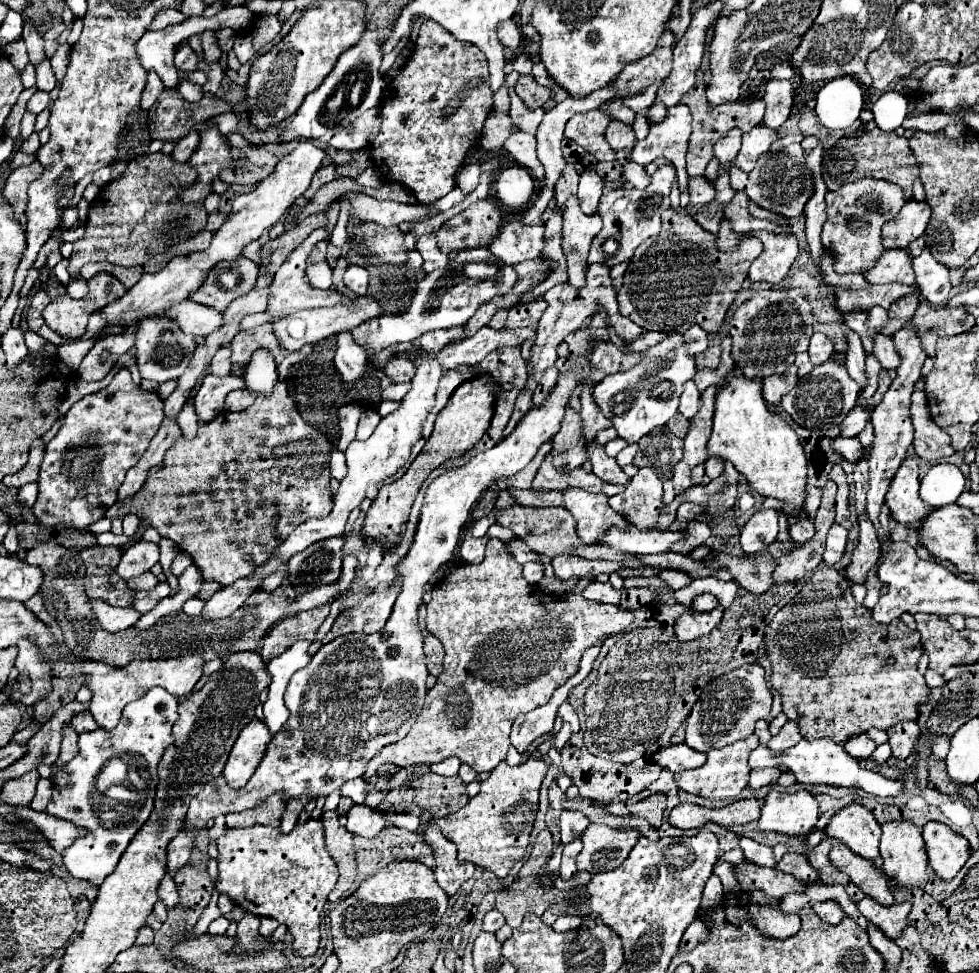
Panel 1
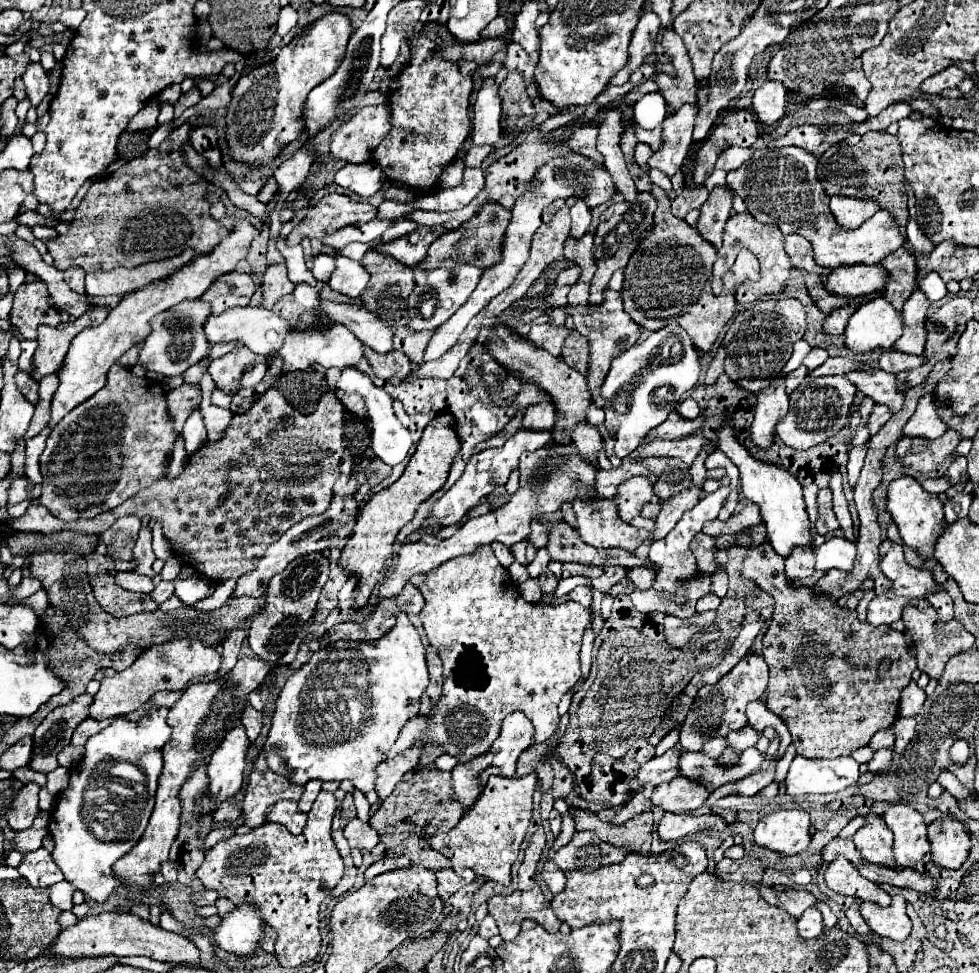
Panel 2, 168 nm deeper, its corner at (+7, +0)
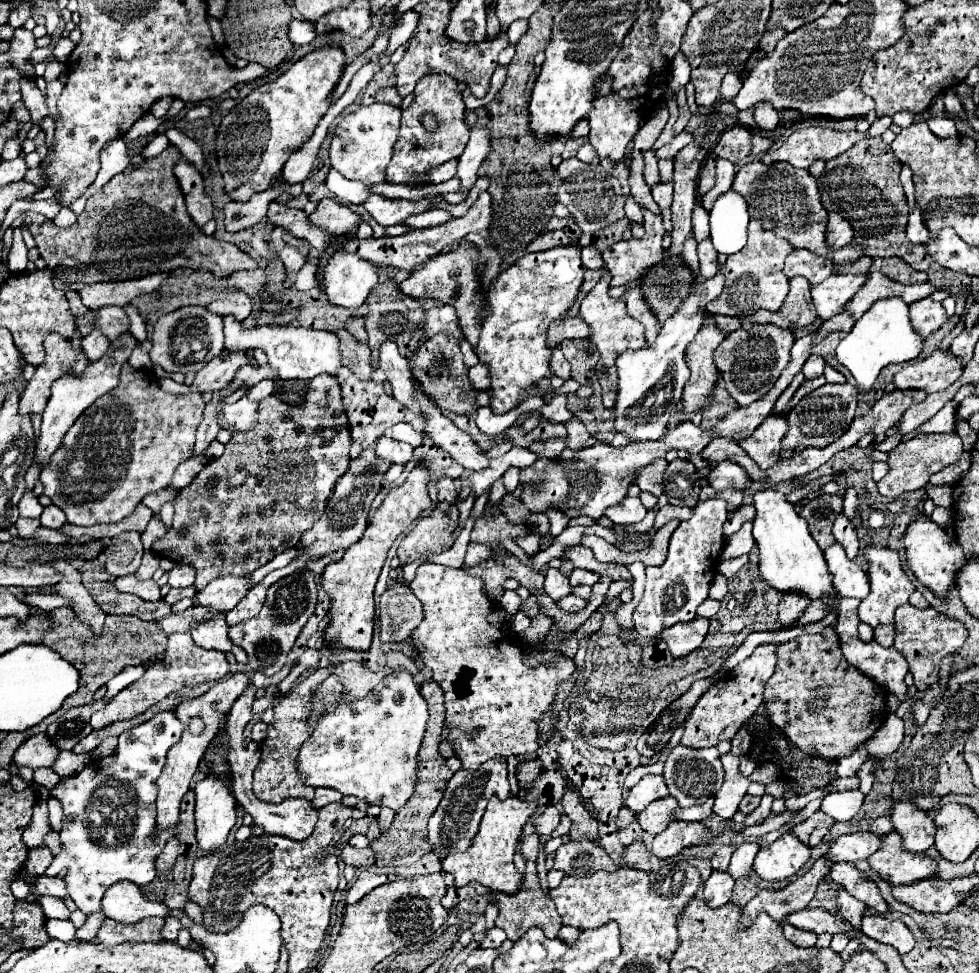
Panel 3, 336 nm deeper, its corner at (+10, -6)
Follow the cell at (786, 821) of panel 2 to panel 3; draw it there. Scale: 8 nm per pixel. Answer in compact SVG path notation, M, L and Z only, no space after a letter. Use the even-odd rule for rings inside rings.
M792 832L782 834L770 846L762 846L754 860L754 872L762 880L784 880L810 860L810 848Z

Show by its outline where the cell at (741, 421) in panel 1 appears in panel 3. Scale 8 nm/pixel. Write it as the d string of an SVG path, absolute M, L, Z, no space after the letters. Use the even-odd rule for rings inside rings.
M778 490L754 492L754 540L760 550L760 576L780 592L804 592L810 600L832 594L832 576L822 550L810 536L808 522L796 512L796 506Z

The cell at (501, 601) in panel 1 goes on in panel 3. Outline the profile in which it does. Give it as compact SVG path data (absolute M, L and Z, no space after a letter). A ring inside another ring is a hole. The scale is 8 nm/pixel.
M420 564L418 566L418 572L416 572L416 578L412 580L410 584L412 592L418 596L418 600L422 602L422 608L424 608L424 620L420 622L418 628L412 630L412 644L416 646L416 650L420 652L422 656L422 662L424 666L430 668L432 672L432 678L440 684L440 688L444 690L444 696L446 696L446 722L448 722L448 742L454 750L454 756L462 762L462 768L464 770L476 770L482 762L494 758L494 756L520 756L520 754L528 754L528 752L536 752L538 750L538 734L540 734L540 718L552 708L554 704L554 698L556 698L556 692L558 692L558 686L566 680L572 678L576 666L574 666L574 660L570 656L556 656L554 662L550 664L538 664L538 666L528 666L526 664L526 656L524 656L524 644L520 642L520 638L510 630L510 628L496 628L494 624L488 622L488 616L496 610L496 602L490 600L484 592L484 580L480 576L470 576L464 572L464 568L450 568L450 566L440 566L440 564Z

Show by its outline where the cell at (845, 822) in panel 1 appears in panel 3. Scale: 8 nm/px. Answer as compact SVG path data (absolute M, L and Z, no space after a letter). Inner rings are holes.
M890 832L880 836L880 850L876 850L868 862L882 880L890 884L910 884L922 878L930 878L936 872L936 862L928 856L912 856L900 848L900 834Z

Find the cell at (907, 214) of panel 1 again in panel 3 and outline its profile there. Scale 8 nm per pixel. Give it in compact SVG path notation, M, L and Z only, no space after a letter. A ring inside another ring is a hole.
M750 160L740 166L734 176L732 190L738 192L746 204L752 218L762 222L764 230L772 230L776 236L788 240L794 248L806 248L822 258L828 258L834 266L842 266L846 262L856 262L864 256L864 246L848 244L844 248L832 248L826 242L826 226L828 226L828 212L820 202L820 192L816 186L816 178L804 170L794 168L786 162L764 164L760 160Z

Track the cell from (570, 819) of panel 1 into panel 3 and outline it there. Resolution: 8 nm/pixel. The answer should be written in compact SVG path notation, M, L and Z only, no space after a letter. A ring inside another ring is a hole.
M548 806L542 814L534 816L534 820L532 820L532 824L536 828L536 834L542 834L546 838L552 836L552 832L558 826L558 822L560 822L560 812L558 812L556 806Z

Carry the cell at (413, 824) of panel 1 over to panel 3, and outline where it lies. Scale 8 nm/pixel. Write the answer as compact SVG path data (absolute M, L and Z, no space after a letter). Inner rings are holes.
M492 796L488 800L488 806L486 806L486 812L482 816L478 834L474 836L470 848L464 852L452 852L446 858L442 858L442 868L454 876L456 886L466 886L468 882L476 880L490 890L504 892L504 894L516 894L522 886L522 876L516 872L512 856L514 856L514 848L520 840L522 828L534 812L536 812L534 800L526 802L518 796L498 800L496 796Z

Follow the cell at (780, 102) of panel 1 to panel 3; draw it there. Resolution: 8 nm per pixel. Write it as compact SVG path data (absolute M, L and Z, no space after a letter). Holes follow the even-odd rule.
M758 102L754 108L754 120L760 130L774 130L778 126L778 112L770 102Z

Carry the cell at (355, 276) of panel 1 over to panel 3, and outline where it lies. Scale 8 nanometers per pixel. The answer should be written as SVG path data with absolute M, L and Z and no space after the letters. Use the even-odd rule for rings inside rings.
M344 250L336 252L324 268L324 292L328 302L348 310L362 306L376 282L378 274L374 266Z

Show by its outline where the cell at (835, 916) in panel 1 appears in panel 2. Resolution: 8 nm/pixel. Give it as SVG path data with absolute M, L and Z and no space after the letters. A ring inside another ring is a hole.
M811 908L811 910L805 910L805 914L797 920L797 932L803 936L803 938L815 938L823 932L823 918L821 918L821 912L817 908Z

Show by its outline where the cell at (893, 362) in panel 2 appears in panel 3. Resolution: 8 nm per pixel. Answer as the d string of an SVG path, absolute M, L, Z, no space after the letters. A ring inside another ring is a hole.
M932 352L924 360L914 360L894 374L896 388L918 388L924 392L938 392L960 378L962 364L950 352Z

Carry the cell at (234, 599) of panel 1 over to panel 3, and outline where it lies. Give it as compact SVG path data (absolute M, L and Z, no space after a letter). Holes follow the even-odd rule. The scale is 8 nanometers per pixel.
M366 448L358 458L350 460L350 468L336 482L336 488L334 488L334 492L328 500L326 512L320 516L320 520L310 530L306 530L300 536L298 546L296 546L296 550L298 550L296 560L316 558L316 556L324 556L324 554L330 554L330 552L336 552L336 550L346 550L356 540L360 540L360 536L362 536L362 532L368 524L370 504L372 504L374 496L378 494L378 490L382 486L380 482L382 482L384 472L388 468L390 468L388 462L376 460L374 448Z

